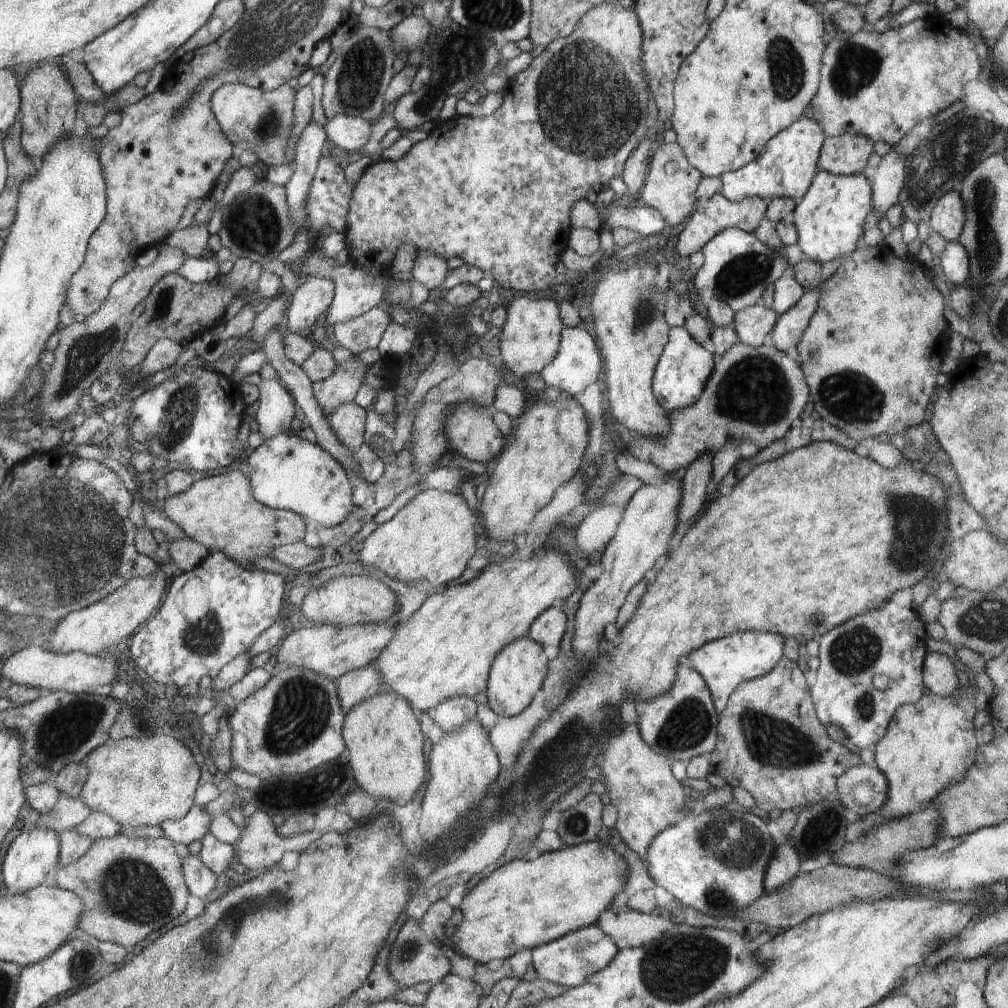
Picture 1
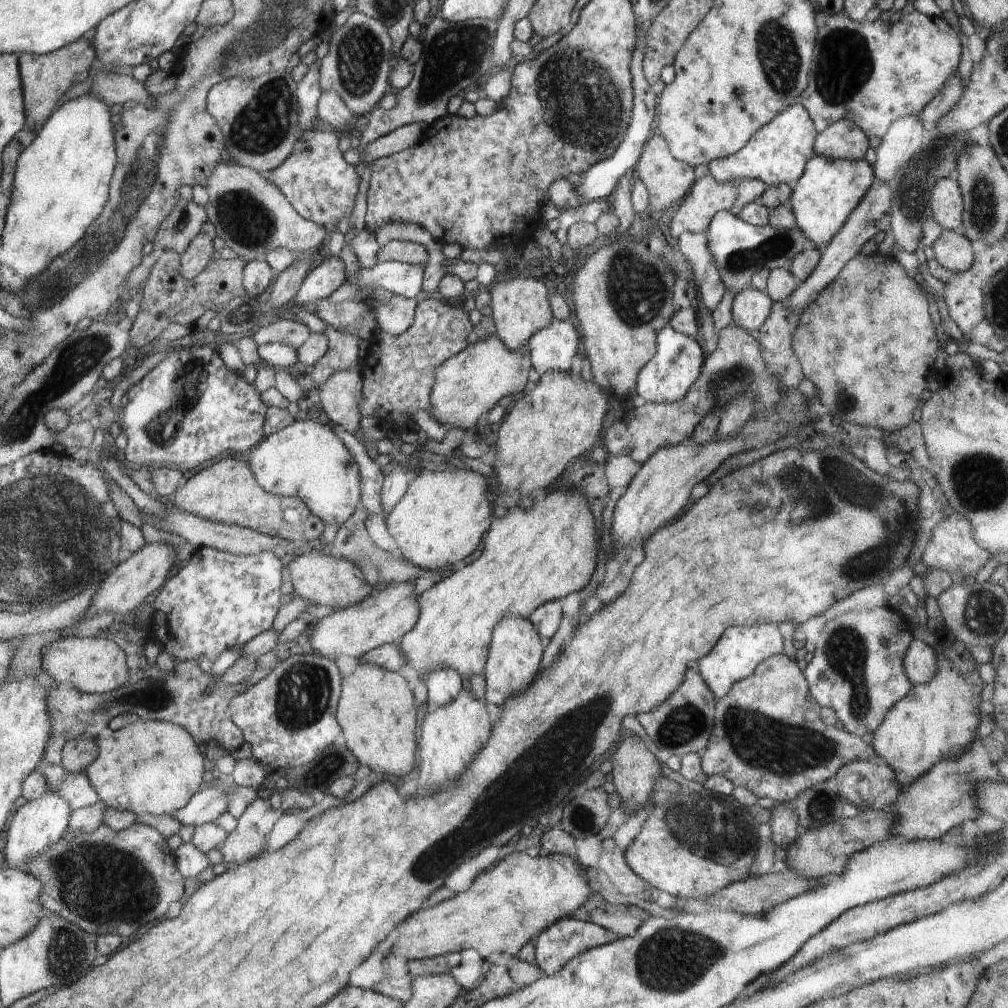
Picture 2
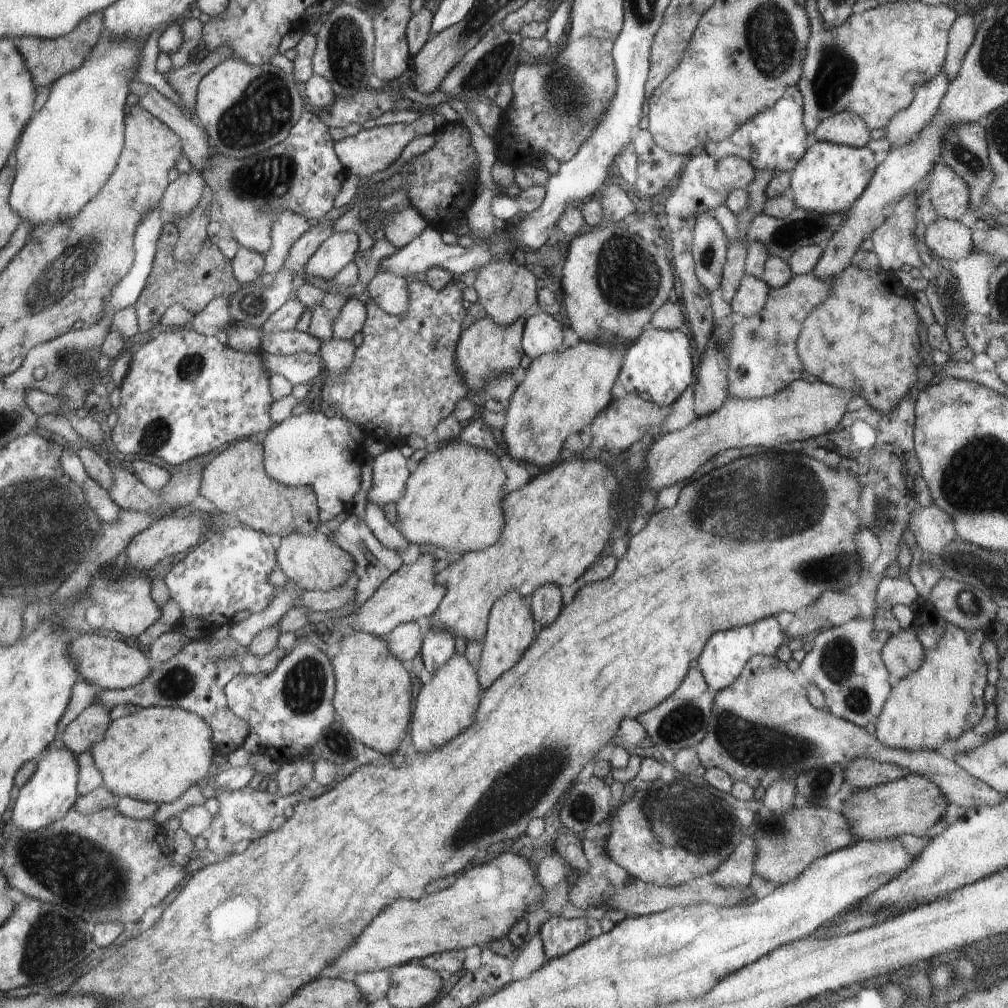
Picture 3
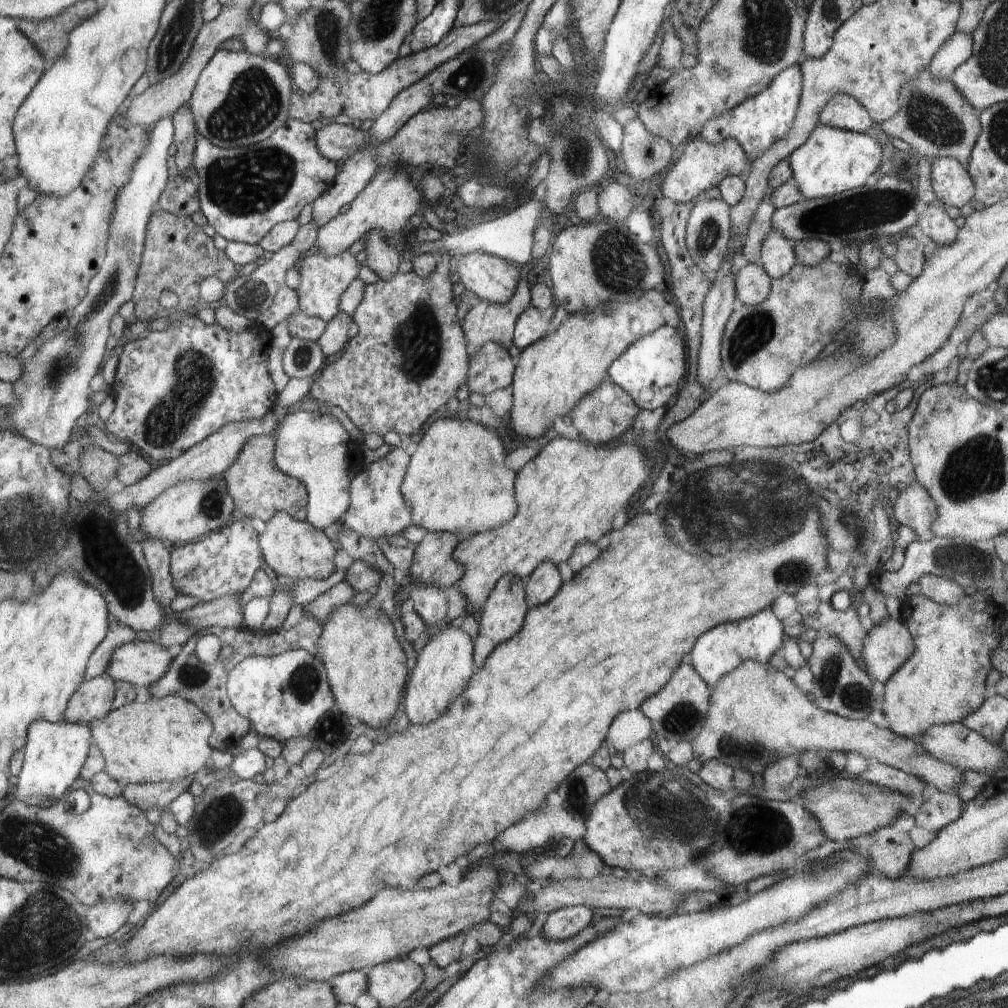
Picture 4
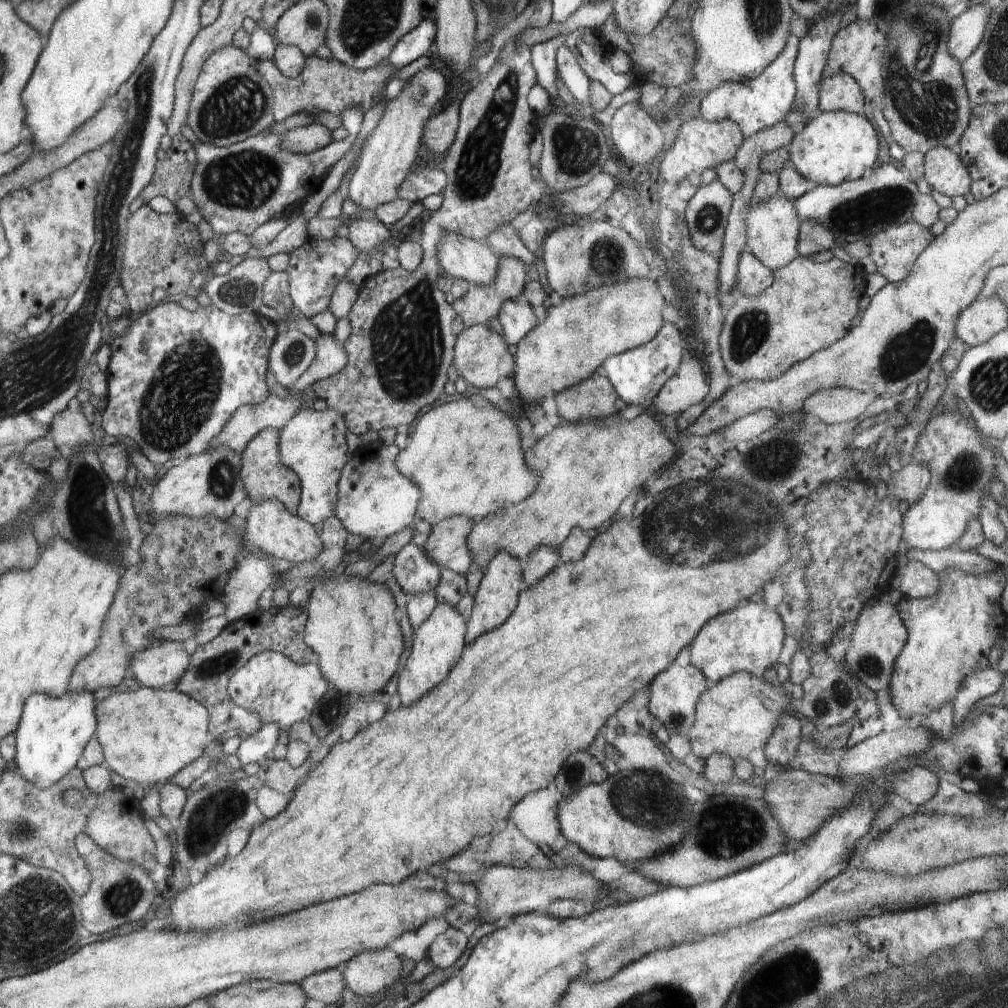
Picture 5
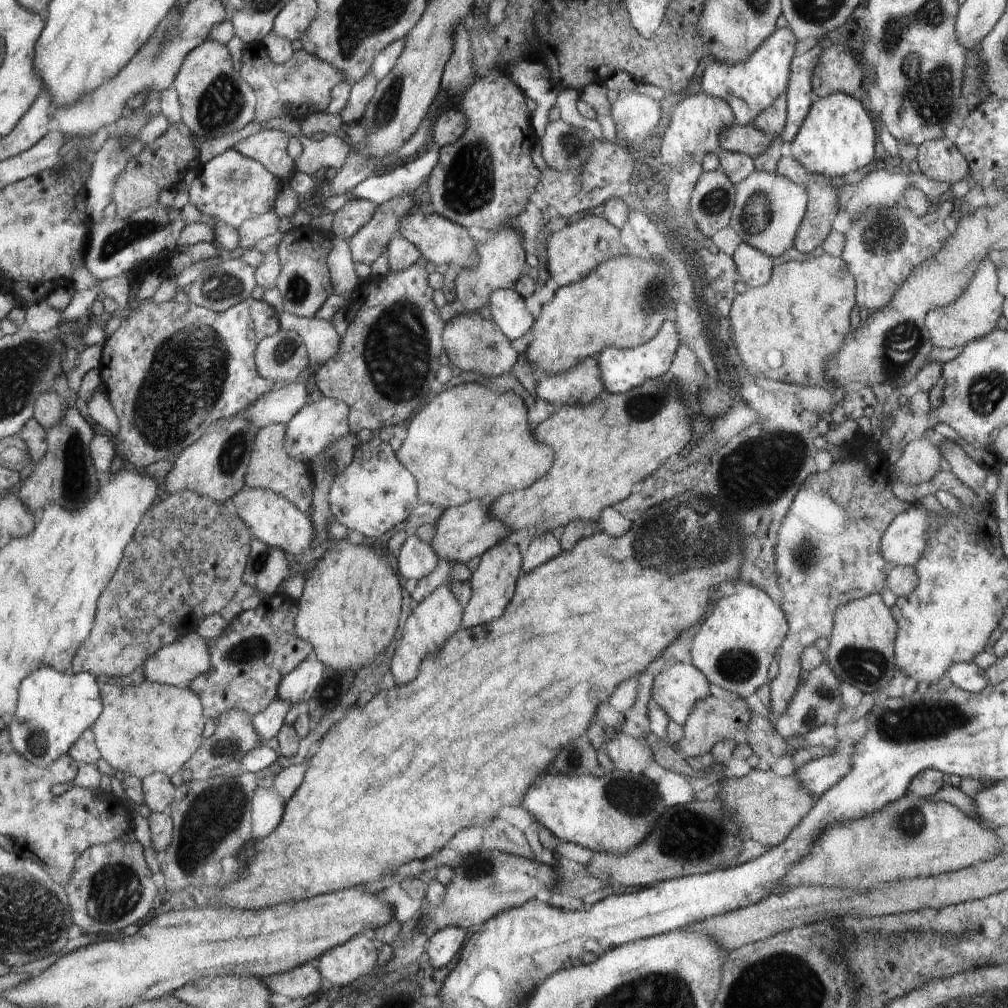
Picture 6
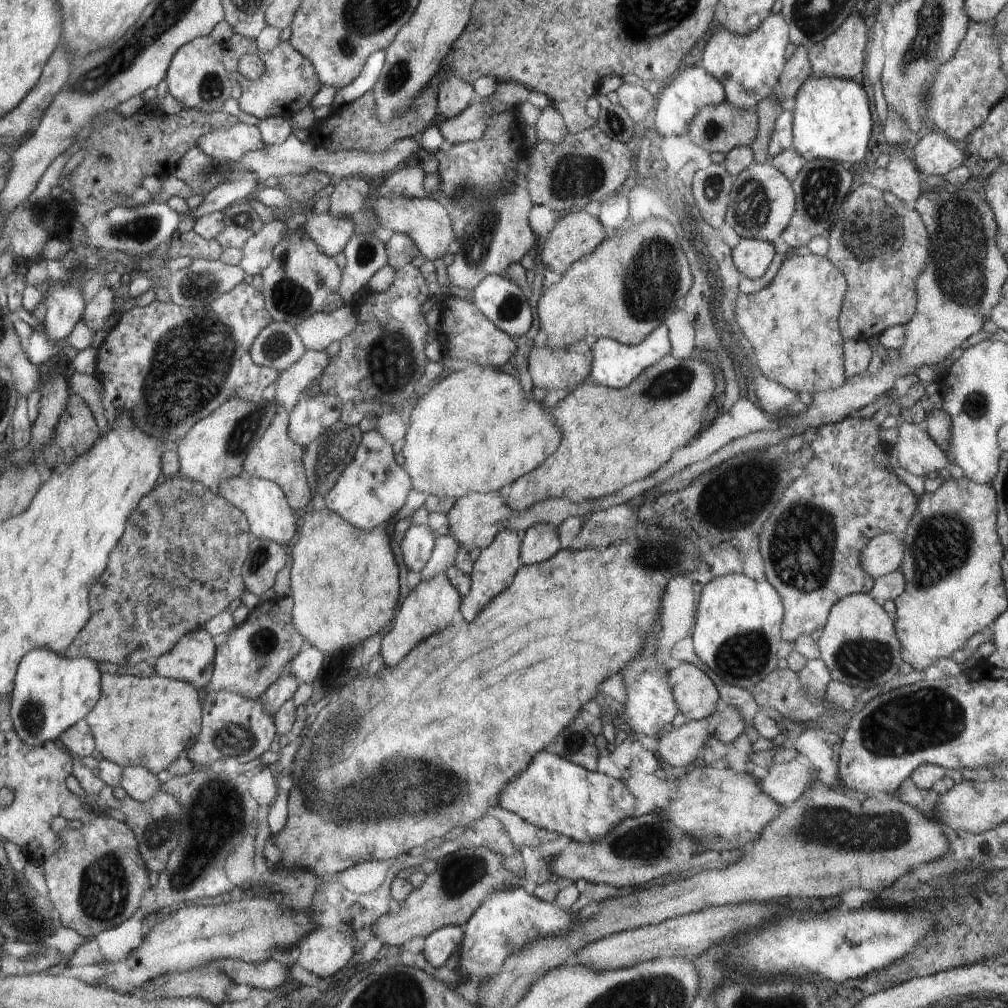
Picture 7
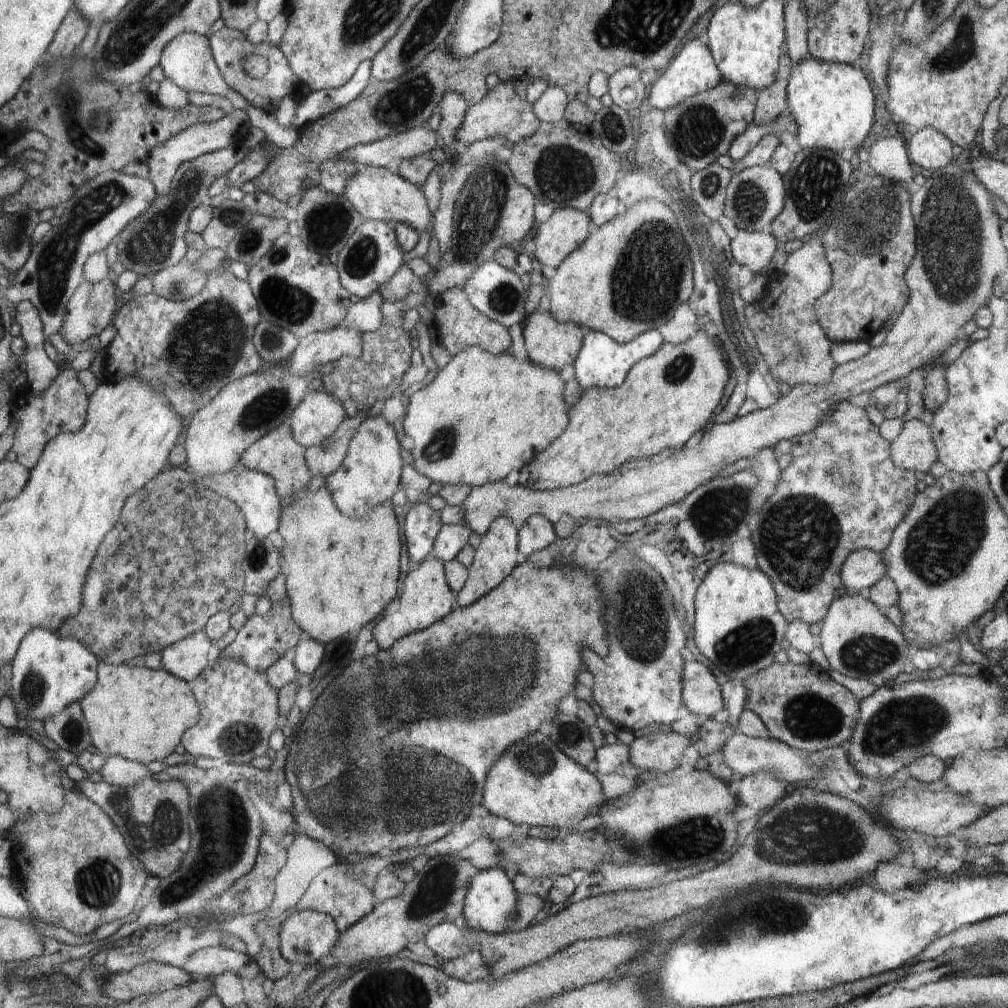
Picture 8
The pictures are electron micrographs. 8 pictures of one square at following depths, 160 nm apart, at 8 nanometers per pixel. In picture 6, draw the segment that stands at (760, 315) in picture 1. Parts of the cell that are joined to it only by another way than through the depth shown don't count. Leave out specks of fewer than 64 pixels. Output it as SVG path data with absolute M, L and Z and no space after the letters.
M741 242L732 257L742 281L752 288L764 287L773 276L773 258L749 244Z

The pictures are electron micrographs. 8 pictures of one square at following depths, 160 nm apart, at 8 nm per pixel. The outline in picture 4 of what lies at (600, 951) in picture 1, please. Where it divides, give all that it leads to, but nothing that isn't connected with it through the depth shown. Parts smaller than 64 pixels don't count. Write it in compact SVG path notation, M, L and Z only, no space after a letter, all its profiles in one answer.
M583 905L558 908L548 914L542 933L548 940L564 942L578 936L592 923L593 910Z

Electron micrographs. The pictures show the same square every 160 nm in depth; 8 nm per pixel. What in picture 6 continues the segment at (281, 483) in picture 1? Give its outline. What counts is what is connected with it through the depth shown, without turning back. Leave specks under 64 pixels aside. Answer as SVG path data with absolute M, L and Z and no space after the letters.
M323 397L317 402L308 401L288 422L285 432L285 451L306 466L322 454L333 442L350 432L349 405L340 399Z

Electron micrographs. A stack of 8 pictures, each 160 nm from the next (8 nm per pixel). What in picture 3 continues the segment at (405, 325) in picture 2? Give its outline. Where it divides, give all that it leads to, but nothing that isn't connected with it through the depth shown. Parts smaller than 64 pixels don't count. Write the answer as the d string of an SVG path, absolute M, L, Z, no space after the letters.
M377 270L376 274L367 286L370 297L384 312L390 312L392 316L406 316L408 314L408 290L407 278Z

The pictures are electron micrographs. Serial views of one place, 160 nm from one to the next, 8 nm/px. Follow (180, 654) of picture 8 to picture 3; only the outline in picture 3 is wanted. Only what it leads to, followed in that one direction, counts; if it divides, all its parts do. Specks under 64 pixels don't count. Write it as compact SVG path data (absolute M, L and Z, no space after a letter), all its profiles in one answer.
M92 633L73 636L70 654L76 662L78 674L86 682L94 684L98 692L104 689L114 691L131 688L144 681L146 676L150 676L152 672L151 660L147 658L142 646L134 647L126 642L108 638L108 636L97 636Z

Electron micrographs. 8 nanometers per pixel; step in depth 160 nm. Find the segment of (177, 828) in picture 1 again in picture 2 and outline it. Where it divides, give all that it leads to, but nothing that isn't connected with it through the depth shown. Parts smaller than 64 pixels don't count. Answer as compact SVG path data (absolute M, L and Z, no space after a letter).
M216 785L200 789L190 802L172 817L176 818L181 826L201 827L214 823L227 811L228 797L225 792L228 787L228 785Z

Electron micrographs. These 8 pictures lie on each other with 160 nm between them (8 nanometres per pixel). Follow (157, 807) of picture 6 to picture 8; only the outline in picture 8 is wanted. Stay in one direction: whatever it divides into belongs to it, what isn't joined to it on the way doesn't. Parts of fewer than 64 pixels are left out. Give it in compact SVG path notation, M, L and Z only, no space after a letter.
M119 756L105 759L106 762L99 773L107 783L123 787L133 787L135 784L142 782L146 777L152 777L152 773L145 764Z

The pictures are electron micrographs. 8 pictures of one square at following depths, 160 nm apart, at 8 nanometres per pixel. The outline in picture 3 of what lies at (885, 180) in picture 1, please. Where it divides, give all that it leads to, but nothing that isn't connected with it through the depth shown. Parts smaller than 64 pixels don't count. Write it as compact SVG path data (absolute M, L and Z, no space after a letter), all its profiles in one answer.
M941 71L930 80L930 83L917 91L916 99L908 109L898 112L890 120L889 126L885 128L885 139L893 145L893 148L904 145L912 134L921 133L929 125L939 110L949 84L948 76Z

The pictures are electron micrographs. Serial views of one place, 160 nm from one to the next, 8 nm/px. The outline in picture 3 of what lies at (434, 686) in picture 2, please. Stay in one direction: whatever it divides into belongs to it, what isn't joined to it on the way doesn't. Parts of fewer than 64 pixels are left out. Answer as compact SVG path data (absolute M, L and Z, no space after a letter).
M430 626L427 634L422 640L422 661L428 674L436 672L436 668L442 668L455 652L455 640L452 632L442 628Z

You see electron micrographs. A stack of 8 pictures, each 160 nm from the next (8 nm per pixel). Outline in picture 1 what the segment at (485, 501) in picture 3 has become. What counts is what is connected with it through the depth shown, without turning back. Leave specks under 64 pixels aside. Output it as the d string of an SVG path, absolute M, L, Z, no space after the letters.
M424 490L409 500L388 522L380 524L357 551L355 558L362 564L372 564L375 572L384 574L388 578L396 578L405 585L428 580L434 588L446 587L451 580L456 580L464 570L468 560L476 552L476 532L474 532L474 516L466 506L466 499L462 494L444 490Z

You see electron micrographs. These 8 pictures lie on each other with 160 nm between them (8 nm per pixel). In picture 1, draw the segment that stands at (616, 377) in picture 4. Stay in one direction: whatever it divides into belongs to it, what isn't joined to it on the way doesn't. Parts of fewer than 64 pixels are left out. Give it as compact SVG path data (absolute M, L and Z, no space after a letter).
M674 326L670 332L670 341L666 344L665 351L662 352L661 360L658 360L657 369L654 372L654 396L657 396L662 410L670 413L678 408L692 406L705 391L706 382L713 371L712 354L706 350L705 346L698 344L688 329Z

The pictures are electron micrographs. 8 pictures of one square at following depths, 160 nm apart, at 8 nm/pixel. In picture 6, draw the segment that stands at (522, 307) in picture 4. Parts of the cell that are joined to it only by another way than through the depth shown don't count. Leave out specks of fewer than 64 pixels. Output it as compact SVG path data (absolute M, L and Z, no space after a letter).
M503 228L492 232L491 239L484 243L475 243L477 248L477 255L479 256L479 262L475 269L462 269L458 278L456 279L456 294L457 297L452 301L452 304L448 303L448 306L444 306L444 316L452 318L452 316L470 315L476 313L482 306L488 304L492 292L500 288L514 290L514 285L518 278L520 278L520 272L526 264L524 260L524 250L522 250L522 240L524 238L520 233L514 229Z

